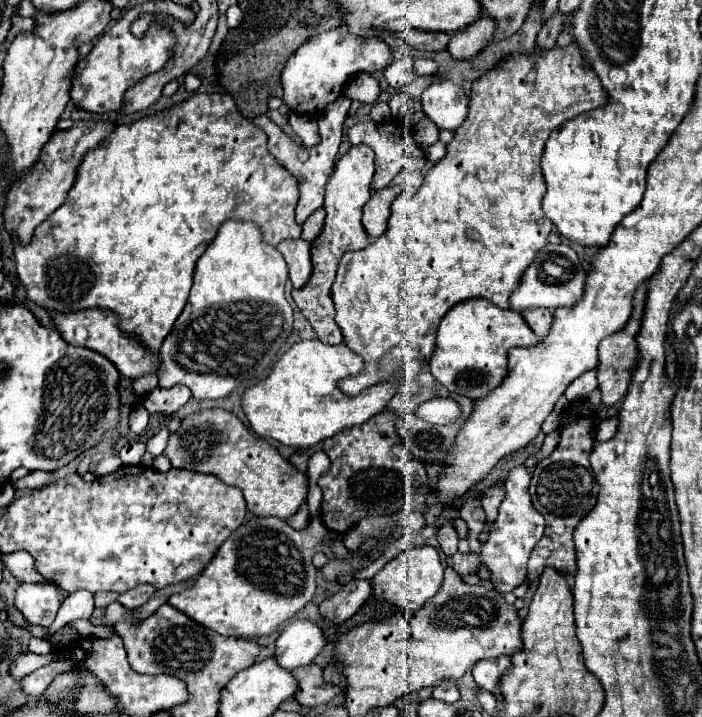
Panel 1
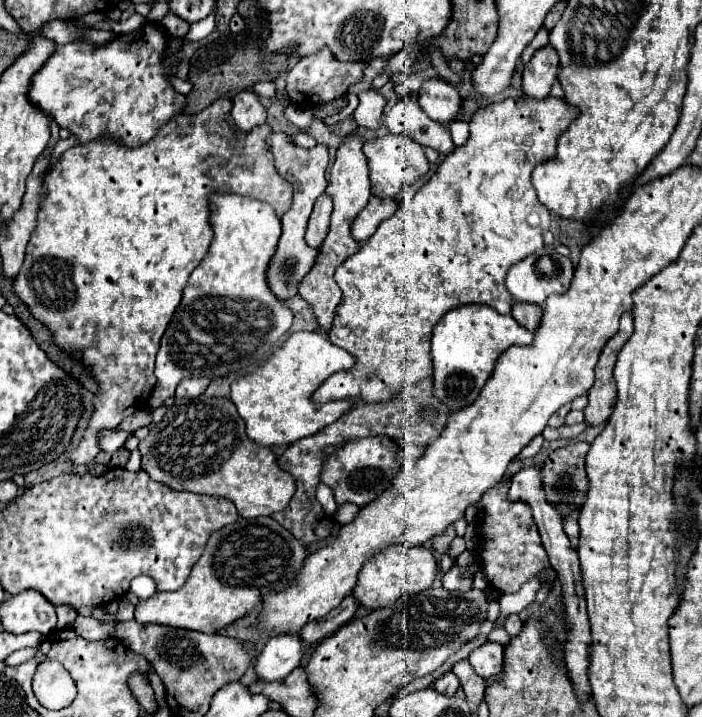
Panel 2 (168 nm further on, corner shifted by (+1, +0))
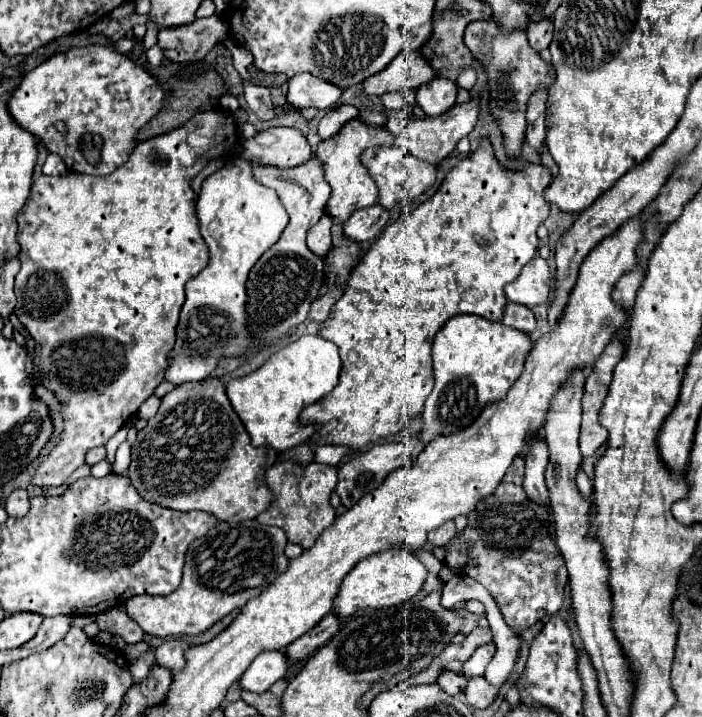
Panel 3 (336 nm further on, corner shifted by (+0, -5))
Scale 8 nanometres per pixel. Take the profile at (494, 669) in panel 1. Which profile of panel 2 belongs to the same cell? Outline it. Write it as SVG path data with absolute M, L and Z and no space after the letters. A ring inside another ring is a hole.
M486 641L484 645L480 645L478 649L474 649L468 657L468 661L472 663L474 671L478 675L482 675L484 679L496 675L502 671L502 663L504 663L504 649L500 643L490 643Z

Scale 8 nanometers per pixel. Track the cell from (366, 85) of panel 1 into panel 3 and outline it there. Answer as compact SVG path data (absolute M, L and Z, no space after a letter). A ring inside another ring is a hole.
M419 50L403 52L387 66L387 70L381 70L379 74L367 78L367 82L363 82L363 90L369 96L381 96L385 92L417 88L429 82L433 76L433 66L419 54Z

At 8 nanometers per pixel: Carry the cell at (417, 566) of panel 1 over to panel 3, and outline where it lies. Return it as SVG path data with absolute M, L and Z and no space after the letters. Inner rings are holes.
M395 548L373 554L371 558L359 562L359 566L351 570L351 574L347 574L335 598L333 612L339 614L341 618L347 618L363 608L389 608L403 604L411 600L417 592L421 592L425 578L427 578L427 568L409 550Z

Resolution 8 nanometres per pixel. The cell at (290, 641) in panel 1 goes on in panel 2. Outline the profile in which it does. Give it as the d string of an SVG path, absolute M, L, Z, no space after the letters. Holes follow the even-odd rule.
M276 635L258 653L254 669L260 681L280 681L300 665L304 655L302 641L296 635Z

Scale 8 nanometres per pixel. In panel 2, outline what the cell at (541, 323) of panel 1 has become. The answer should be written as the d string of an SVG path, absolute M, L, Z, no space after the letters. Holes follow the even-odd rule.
M514 303L512 305L512 317L526 327L528 331L536 331L542 319L542 307L540 305L530 305L530 303Z

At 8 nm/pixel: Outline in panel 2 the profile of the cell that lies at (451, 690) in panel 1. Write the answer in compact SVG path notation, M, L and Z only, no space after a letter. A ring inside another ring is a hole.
M450 671L450 673L446 673L444 677L440 677L440 679L436 679L434 681L434 689L438 691L438 693L446 693L446 695L454 695L456 691L458 691L458 687L460 687L460 681L458 681L458 677Z

